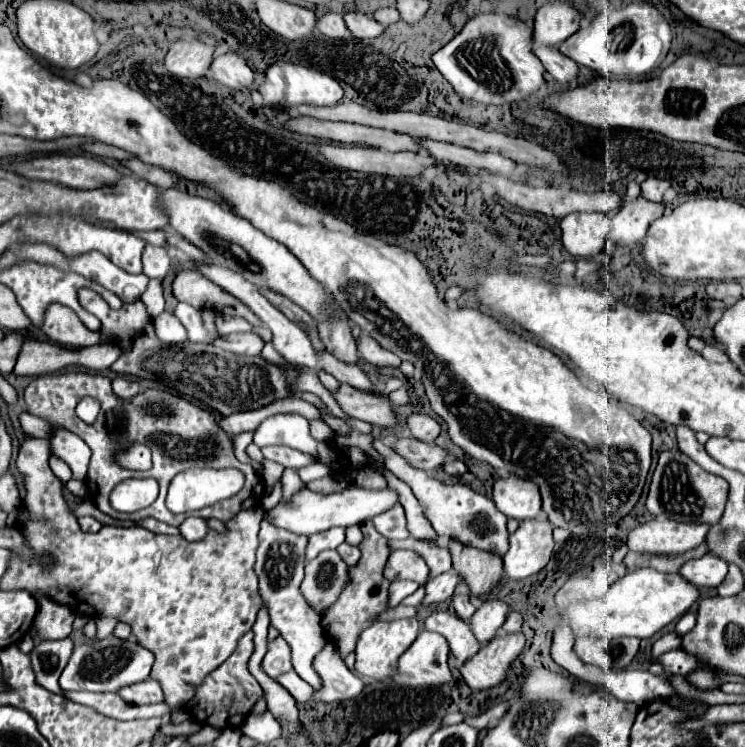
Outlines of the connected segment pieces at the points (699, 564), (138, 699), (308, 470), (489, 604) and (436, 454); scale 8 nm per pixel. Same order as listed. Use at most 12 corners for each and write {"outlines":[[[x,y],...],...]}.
{"outlines":[[[715,554],[689,560],[679,570],[697,586],[717,588],[729,564]],[[145,680],[119,690],[125,702],[163,702],[159,682]],[[321,462],[299,468],[303,482],[329,476],[329,466]],[[485,600],[469,628],[477,642],[489,642],[503,626],[507,604]],[[399,438],[391,448],[413,468],[435,470],[445,450],[415,438]]]}

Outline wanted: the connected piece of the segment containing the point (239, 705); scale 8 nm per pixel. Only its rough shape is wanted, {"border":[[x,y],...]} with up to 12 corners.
{"border":[[253,632],[185,710],[217,730],[241,728],[263,696],[249,674]]}

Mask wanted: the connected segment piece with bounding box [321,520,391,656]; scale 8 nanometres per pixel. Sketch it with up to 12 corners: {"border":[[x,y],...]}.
{"border":[[361,522],[361,560],[325,612],[341,656],[387,610],[387,540]]}

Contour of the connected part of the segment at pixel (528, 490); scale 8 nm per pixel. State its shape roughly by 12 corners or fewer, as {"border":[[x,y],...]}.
{"border":[[507,476],[493,482],[493,502],[515,520],[537,518],[535,482]]}

